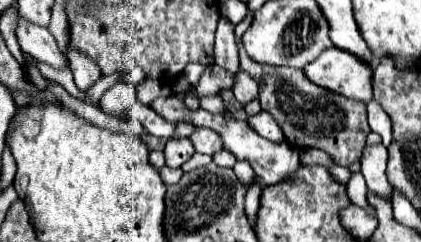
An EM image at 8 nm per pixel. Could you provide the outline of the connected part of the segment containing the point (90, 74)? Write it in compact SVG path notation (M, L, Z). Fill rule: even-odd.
M68 47L68 61L70 61L70 71L74 75L74 83L78 85L78 89L86 91L96 79L100 79L98 65L92 63L92 59L88 59L86 55L74 51L72 47Z

